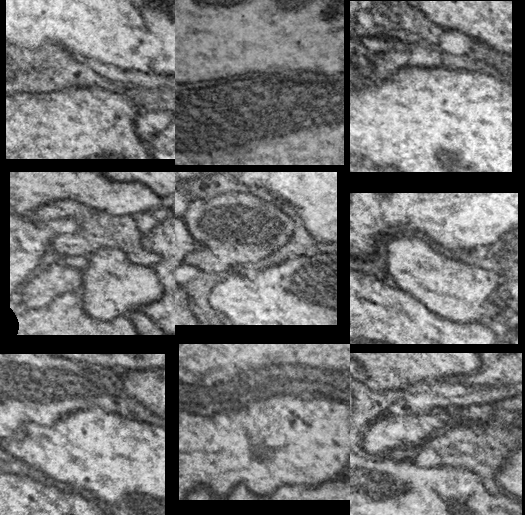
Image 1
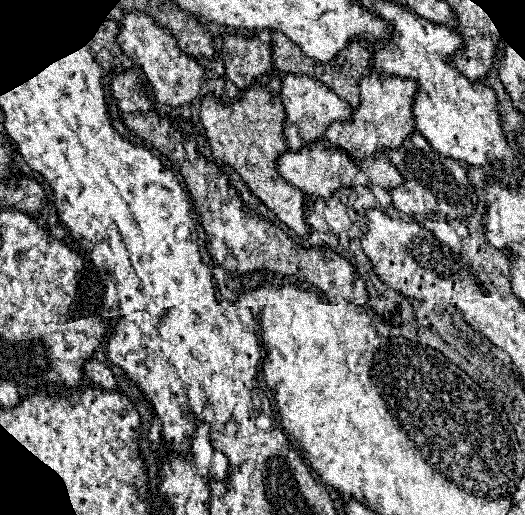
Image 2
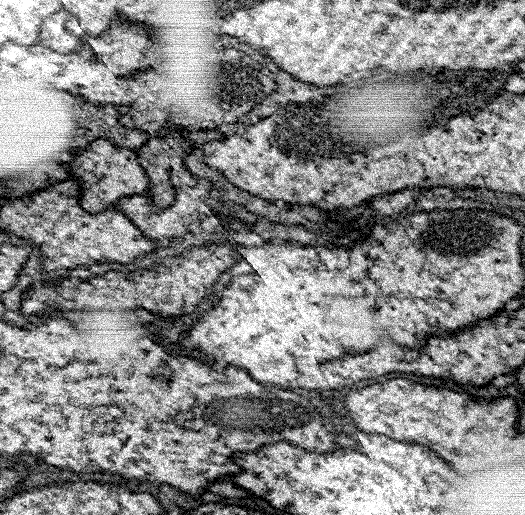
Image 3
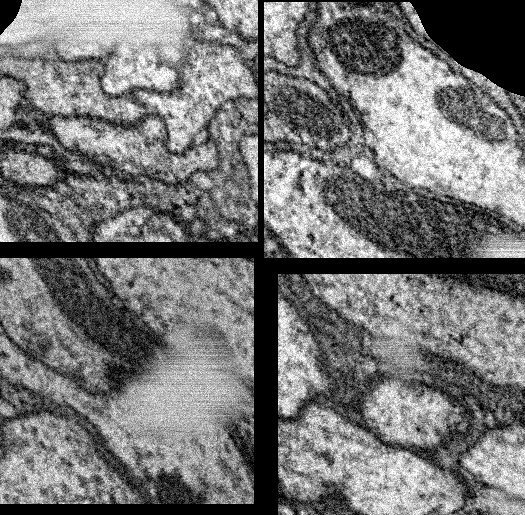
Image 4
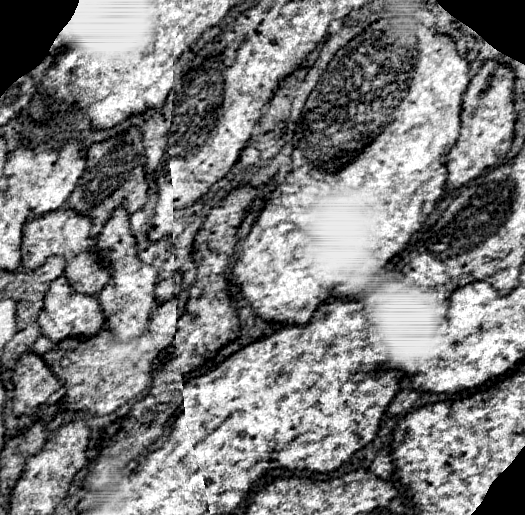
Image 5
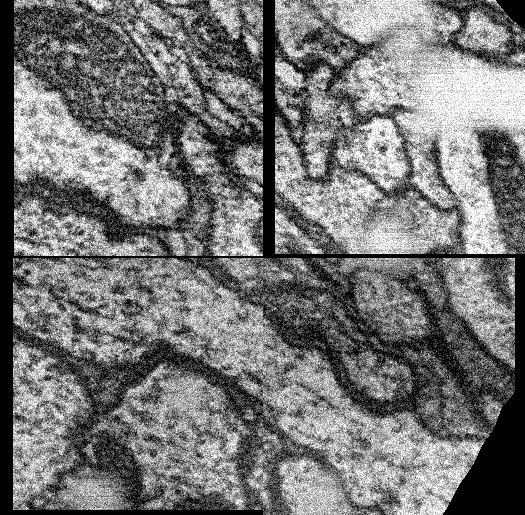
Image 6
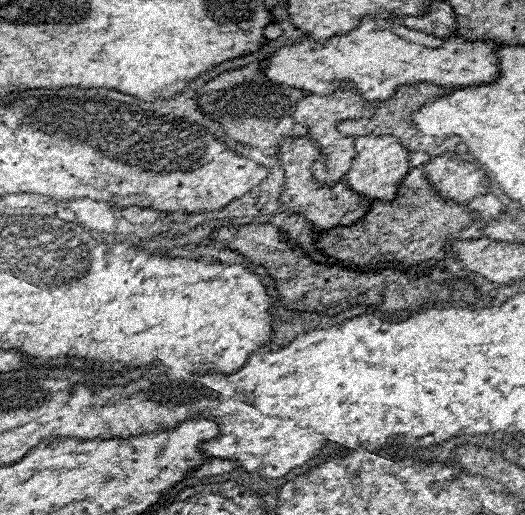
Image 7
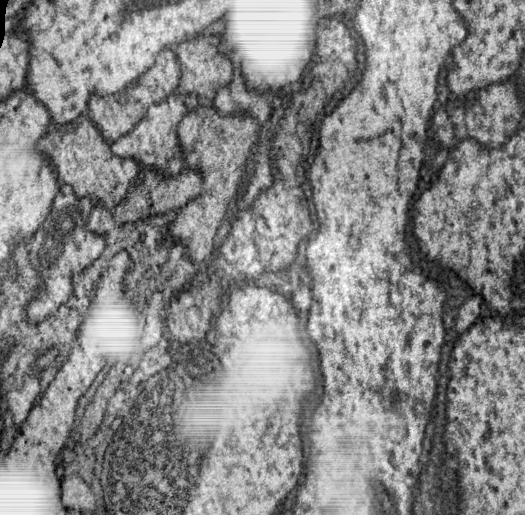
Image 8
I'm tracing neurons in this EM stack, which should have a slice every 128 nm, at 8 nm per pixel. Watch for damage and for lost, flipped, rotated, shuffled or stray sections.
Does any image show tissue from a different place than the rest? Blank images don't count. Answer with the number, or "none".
none

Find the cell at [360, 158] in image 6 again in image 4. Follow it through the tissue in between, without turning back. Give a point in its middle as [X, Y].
[131, 64]

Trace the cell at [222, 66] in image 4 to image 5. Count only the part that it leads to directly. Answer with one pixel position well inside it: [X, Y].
[66, 234]

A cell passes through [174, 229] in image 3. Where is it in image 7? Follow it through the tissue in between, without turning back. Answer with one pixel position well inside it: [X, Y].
[327, 208]

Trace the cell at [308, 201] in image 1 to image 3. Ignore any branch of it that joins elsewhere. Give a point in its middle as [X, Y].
[325, 28]

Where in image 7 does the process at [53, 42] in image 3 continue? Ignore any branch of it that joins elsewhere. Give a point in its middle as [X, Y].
[439, 23]

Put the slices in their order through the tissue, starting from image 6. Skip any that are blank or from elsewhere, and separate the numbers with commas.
6, 8, 2, 5, 7, 3, 1, 4

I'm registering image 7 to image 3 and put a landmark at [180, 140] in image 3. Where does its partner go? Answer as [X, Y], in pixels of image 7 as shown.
[309, 164]

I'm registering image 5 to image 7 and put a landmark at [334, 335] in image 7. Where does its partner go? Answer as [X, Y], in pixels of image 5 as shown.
[215, 385]

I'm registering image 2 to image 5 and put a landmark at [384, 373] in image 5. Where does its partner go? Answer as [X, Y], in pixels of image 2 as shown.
[169, 384]

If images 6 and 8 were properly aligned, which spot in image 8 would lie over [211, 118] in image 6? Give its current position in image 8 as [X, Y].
[161, 322]

